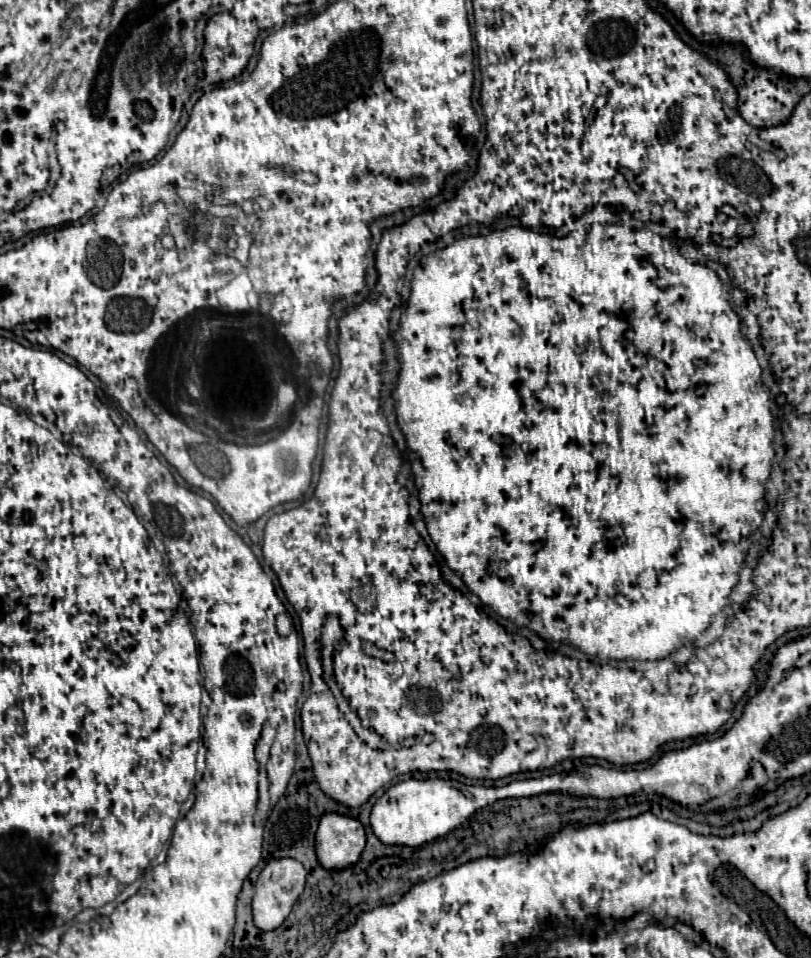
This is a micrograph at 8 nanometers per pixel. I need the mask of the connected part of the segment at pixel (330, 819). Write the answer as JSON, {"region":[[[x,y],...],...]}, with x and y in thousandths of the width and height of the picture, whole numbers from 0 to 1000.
{"region":[[[402,850],[390,868],[390,896],[402,908],[424,908],[439,902],[451,881],[449,862],[429,852]]]}

